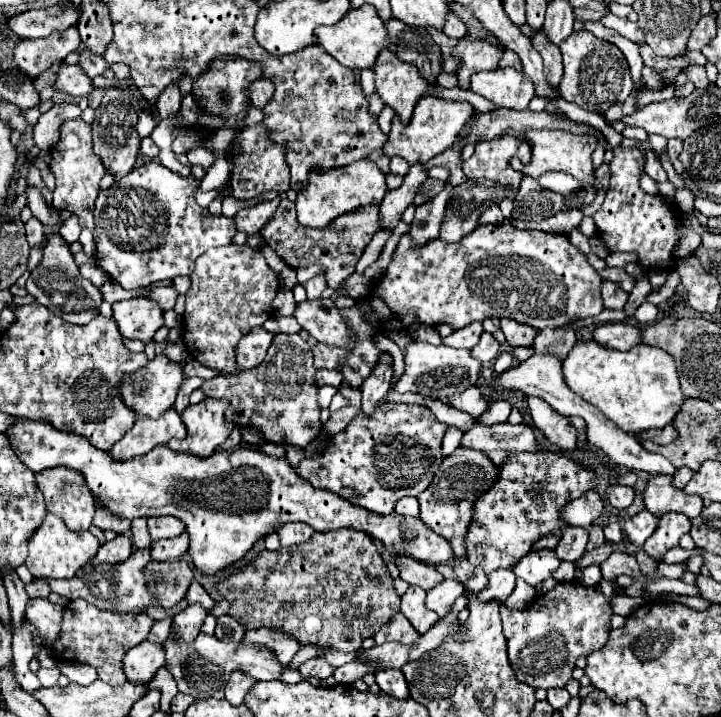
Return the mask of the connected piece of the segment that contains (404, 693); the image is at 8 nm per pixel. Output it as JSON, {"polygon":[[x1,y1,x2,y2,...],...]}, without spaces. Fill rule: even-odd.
{"polygon":[[378,670,374,676,382,692,394,698,408,698,408,686,400,670]]}

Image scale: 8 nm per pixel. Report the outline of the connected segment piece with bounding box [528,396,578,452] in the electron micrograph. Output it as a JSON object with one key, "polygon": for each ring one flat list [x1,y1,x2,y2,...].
{"polygon":[[528,398,528,410,532,414,534,426,562,452,572,452,576,448,576,428,568,422,568,418,556,414,552,406,548,406,542,398]]}

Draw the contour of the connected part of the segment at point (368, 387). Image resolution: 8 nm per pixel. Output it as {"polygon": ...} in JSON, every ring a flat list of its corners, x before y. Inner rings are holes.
{"polygon":[[382,352,378,358,378,364,374,366,372,374,362,382,360,392,362,392,362,410,364,412,372,412,380,406,380,402,384,400,388,388,390,388,390,380,394,374,394,360,390,354]]}

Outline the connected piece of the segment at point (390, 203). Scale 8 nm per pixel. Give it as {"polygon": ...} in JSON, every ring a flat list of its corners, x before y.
{"polygon":[[422,164,410,166,410,172,404,176,404,184,396,190,390,190,384,196,384,200,380,204,380,226,382,228,386,228,386,230,396,228,396,224,400,222,400,216,412,204,416,186,420,186,420,182,424,182,426,176,428,176,428,172,422,170]]}

